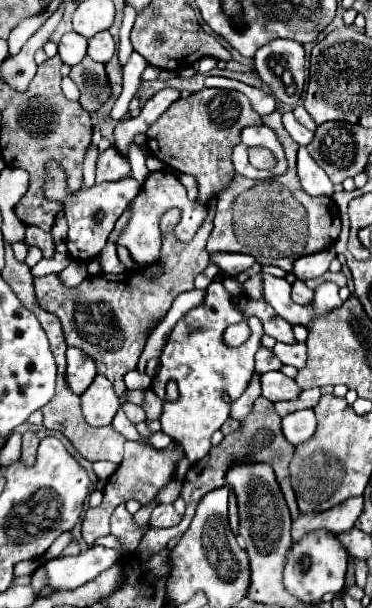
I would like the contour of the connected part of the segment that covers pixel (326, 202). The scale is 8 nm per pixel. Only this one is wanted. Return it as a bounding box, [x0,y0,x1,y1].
[206,111,340,273]

